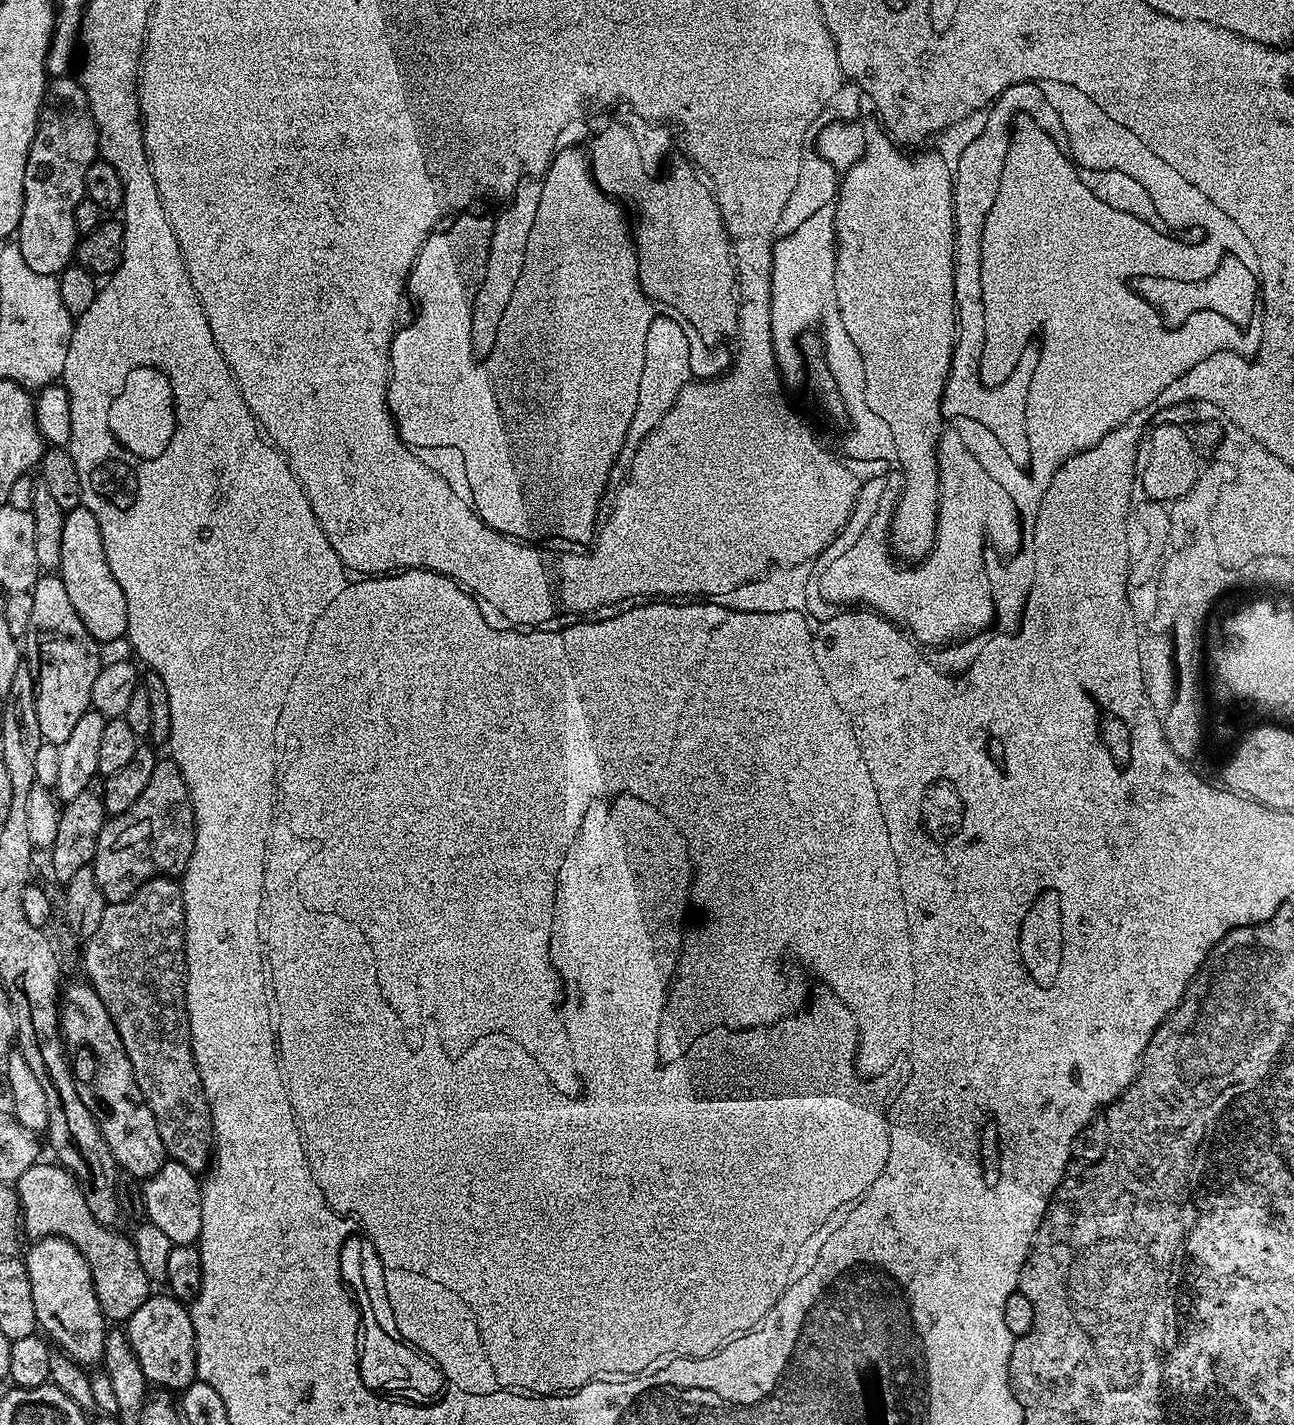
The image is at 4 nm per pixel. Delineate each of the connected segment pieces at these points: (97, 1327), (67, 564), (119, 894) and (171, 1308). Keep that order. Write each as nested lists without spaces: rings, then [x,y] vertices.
[[[60,1236],[36,1238],[29,1244],[32,1245],[28,1253],[23,1253],[22,1259],[30,1278],[30,1295],[34,1298],[39,1331],[73,1364],[99,1365],[104,1359],[104,1340],[109,1329],[94,1294],[94,1282],[86,1258],[82,1258],[78,1246]]]
[[[79,506],[65,511],[58,575],[62,586],[66,586],[70,603],[74,610],[78,610],[78,618],[82,618],[82,626],[90,630],[97,642],[105,646],[111,640],[125,639],[128,630],[126,594],[122,586],[118,586],[114,574],[110,574],[106,550],[102,550],[102,530],[98,526],[98,518],[94,518],[88,508]]]
[[[171,758],[157,759],[154,774],[150,774],[150,782],[146,782],[146,790],[138,794],[138,802],[134,802],[130,810],[106,819],[101,833],[98,834],[97,852],[91,868],[107,903],[117,904],[129,900],[137,888],[141,888],[147,880],[153,880],[155,876],[179,877],[190,862],[195,837],[196,819],[192,813],[192,799],[182,778],[182,770],[178,770],[178,766]]]
[[[171,1294],[163,1295],[149,1295],[148,1300],[142,1302],[138,1310],[134,1310],[134,1314],[126,1322],[128,1341],[149,1385],[160,1390],[183,1390],[198,1380],[192,1313],[186,1307],[185,1301],[178,1300]]]

